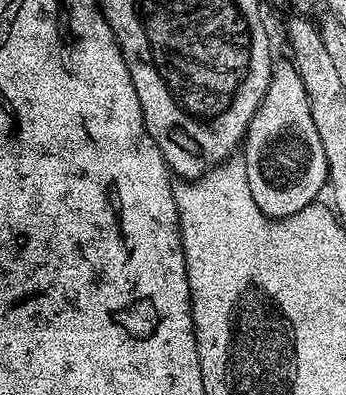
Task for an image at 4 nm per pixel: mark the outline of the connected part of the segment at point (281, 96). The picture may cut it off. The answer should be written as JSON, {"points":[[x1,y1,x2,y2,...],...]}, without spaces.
{"points":[[291,60,273,64,270,87,266,87,266,95,254,115,248,128,248,135,242,142,242,160,246,167,246,179,250,183,250,195,254,195,254,203,267,217,279,219,289,217,306,206,313,204,320,192,325,192,328,185,328,163,326,151,322,149,322,139,318,139,318,127,314,127,314,119,310,115,310,103,306,95,306,87,300,78,295,64]]}

